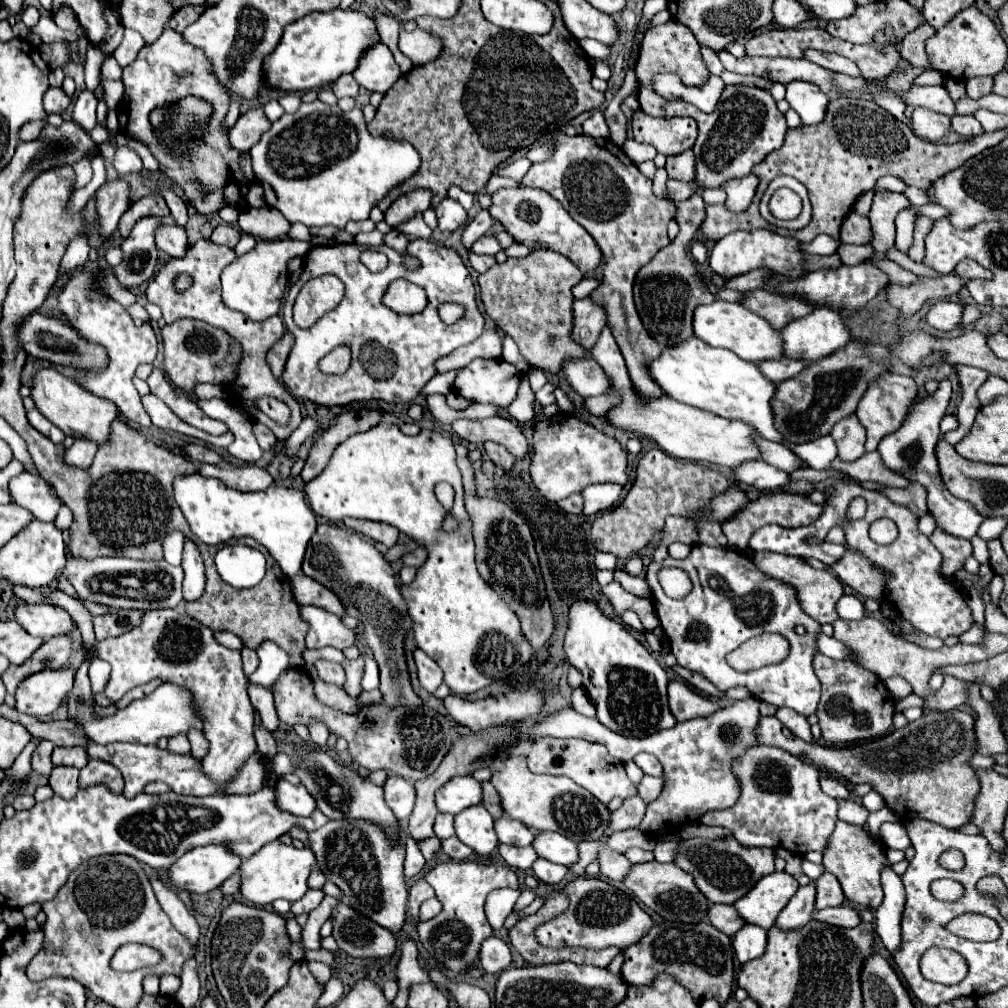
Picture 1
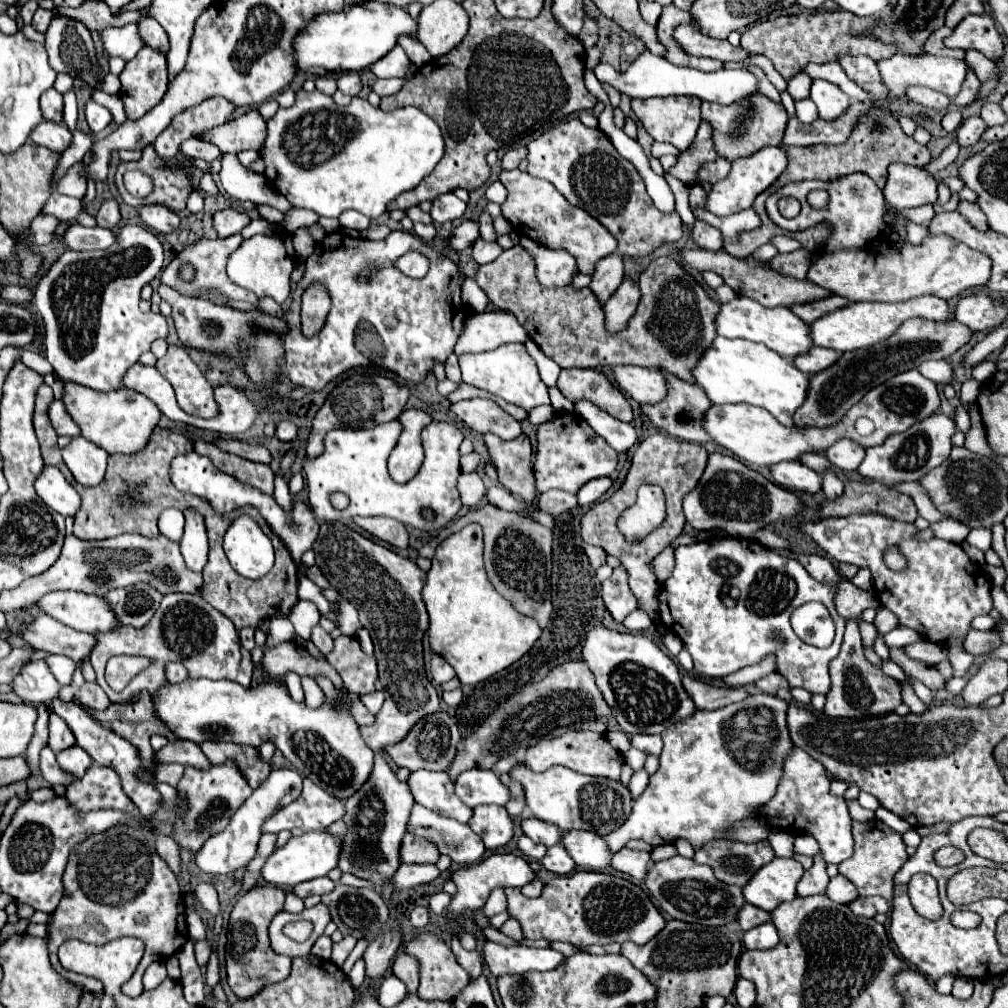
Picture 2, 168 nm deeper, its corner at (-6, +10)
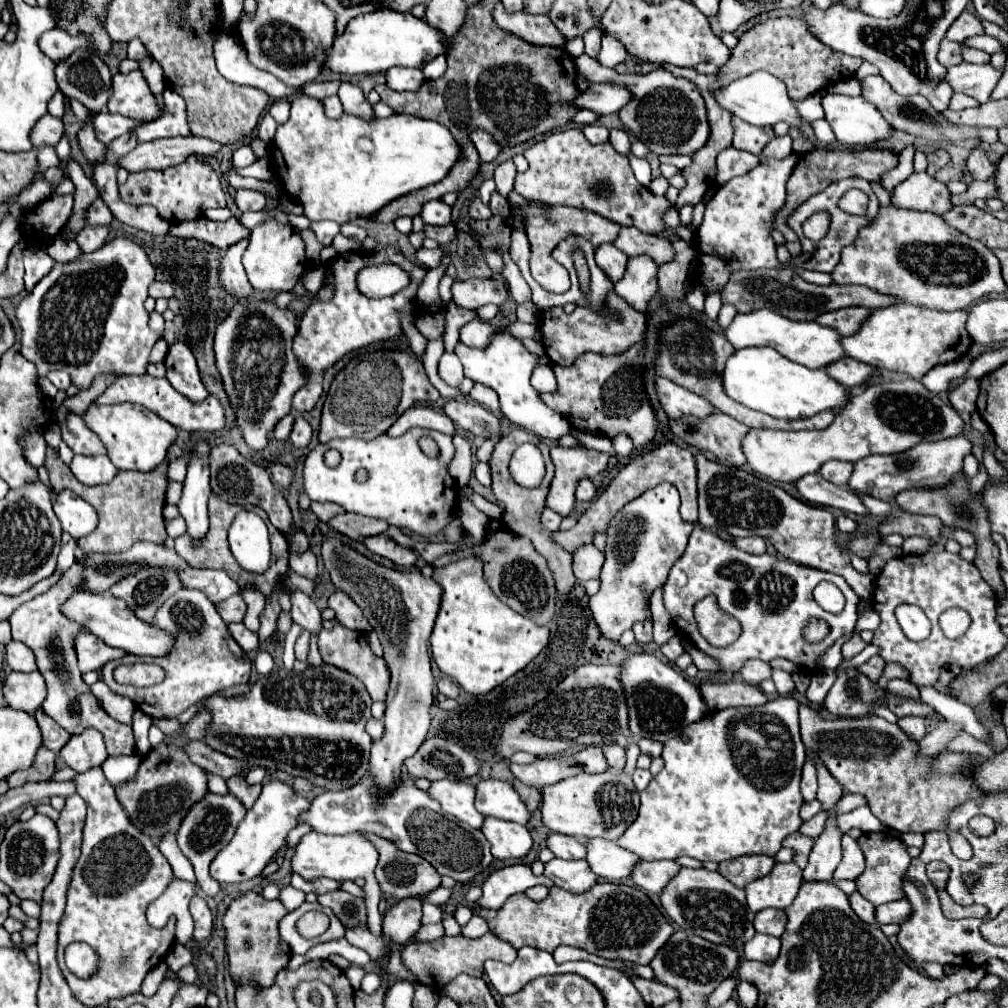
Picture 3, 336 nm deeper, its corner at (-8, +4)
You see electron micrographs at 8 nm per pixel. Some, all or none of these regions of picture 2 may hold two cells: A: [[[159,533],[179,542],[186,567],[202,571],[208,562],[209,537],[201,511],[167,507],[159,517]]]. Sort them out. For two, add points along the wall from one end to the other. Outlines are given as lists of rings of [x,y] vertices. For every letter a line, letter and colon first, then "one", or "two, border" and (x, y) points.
A: two, border (183, 511), (184, 524), (179, 543)

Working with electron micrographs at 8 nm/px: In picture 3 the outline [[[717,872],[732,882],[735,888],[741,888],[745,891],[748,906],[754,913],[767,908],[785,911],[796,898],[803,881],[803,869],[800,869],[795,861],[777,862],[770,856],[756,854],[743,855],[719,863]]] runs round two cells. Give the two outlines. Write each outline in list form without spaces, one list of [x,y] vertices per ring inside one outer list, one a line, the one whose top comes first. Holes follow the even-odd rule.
[[[743,855],[739,858],[719,863],[717,872],[734,884],[735,888],[745,888],[753,880],[772,872],[775,859],[765,855]]]
[[[795,861],[777,862],[772,872],[750,882],[743,890],[752,912],[767,908],[786,910],[796,898],[803,881],[803,869]]]

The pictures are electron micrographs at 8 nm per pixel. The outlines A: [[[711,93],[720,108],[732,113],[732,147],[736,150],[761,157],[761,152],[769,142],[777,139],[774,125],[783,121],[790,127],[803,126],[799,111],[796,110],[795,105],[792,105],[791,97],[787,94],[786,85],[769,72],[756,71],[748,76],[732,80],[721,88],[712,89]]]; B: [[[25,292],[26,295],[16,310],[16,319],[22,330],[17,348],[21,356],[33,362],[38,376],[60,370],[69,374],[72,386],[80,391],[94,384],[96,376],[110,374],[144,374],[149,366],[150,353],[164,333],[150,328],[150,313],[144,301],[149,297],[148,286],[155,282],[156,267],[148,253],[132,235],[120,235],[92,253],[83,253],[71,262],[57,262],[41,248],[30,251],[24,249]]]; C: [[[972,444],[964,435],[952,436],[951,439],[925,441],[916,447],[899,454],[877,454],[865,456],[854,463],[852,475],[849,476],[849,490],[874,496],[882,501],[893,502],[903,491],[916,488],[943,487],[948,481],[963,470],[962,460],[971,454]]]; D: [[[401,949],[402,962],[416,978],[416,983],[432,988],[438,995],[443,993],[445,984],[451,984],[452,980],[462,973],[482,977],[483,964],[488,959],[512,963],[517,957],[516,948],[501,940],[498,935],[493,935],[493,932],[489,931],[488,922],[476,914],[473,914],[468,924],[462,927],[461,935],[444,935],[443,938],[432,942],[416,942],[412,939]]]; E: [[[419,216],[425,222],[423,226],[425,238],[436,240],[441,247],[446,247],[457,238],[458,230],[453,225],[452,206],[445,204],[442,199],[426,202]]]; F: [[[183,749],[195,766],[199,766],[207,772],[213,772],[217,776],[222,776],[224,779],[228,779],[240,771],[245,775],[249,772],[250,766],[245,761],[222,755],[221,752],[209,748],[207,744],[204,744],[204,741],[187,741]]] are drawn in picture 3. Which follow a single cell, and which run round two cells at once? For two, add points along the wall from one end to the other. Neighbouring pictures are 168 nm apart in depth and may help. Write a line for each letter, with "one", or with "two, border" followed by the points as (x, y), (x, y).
A: two, border (732, 117), (737, 116), (749, 123), (773, 127)
B: two, border (55, 263), (40, 279), (26, 293)
C: one
D: two, border (488, 932), (475, 938), (461, 935)
E: two, border (452, 223), (441, 225), (425, 224)
F: one

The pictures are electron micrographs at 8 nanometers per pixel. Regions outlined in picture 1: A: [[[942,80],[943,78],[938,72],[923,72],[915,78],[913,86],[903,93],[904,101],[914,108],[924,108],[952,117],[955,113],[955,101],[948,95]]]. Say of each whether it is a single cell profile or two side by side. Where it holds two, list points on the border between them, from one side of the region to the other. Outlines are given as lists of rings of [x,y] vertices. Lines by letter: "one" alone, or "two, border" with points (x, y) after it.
A: two, border (941, 84), (927, 85), (913, 85)

